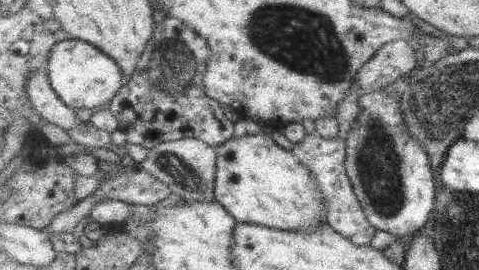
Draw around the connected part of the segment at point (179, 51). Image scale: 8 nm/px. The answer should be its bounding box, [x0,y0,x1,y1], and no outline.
[109,17,234,149]

